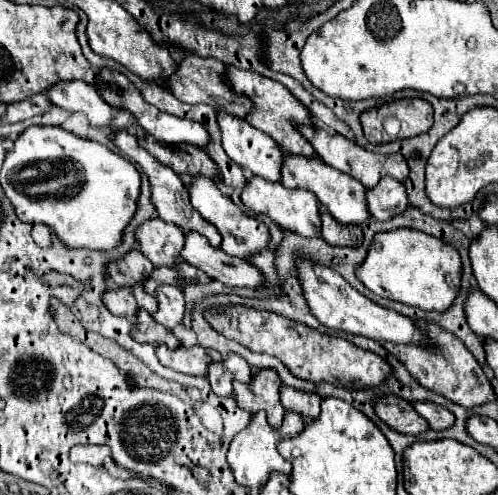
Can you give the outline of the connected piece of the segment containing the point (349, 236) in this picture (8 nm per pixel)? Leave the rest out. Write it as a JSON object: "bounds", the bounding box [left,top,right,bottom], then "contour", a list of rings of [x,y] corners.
{"bounds":[321,212,363,248],"contour":[[[323,212],[321,220],[323,220],[321,236],[329,244],[333,244],[333,246],[351,246],[351,248],[359,248],[363,244],[361,228],[345,228],[343,224],[337,224],[337,220],[333,220],[333,216],[329,216],[329,212]]]}

